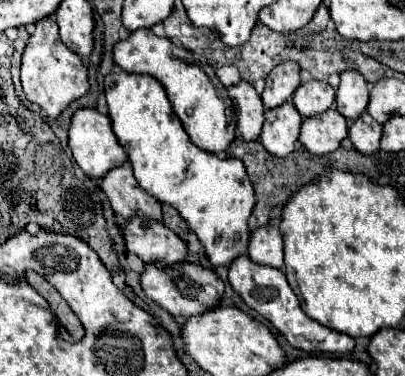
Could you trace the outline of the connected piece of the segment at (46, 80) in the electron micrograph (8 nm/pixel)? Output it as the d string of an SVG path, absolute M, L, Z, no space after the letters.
M51 17L39 19L39 23L35 23L35 33L29 35L29 43L23 51L21 83L25 97L31 103L37 103L45 113L45 117L51 119L55 119L73 99L79 99L89 91L87 67L83 59L79 59L77 53L73 53L61 43L57 33L57 23Z

